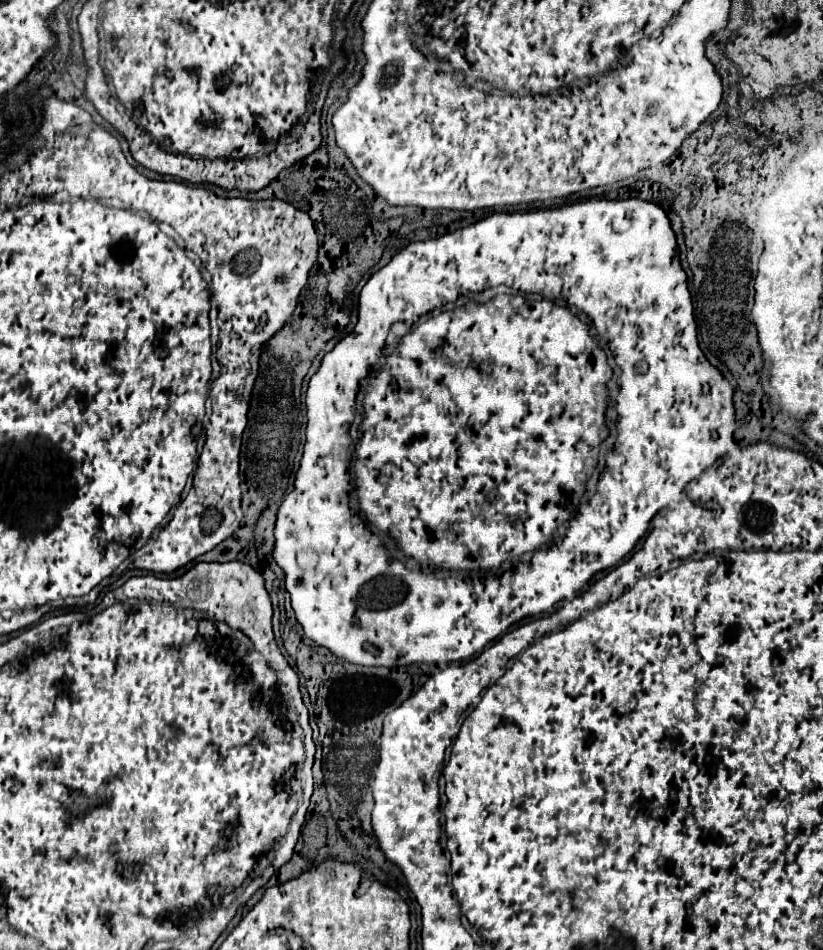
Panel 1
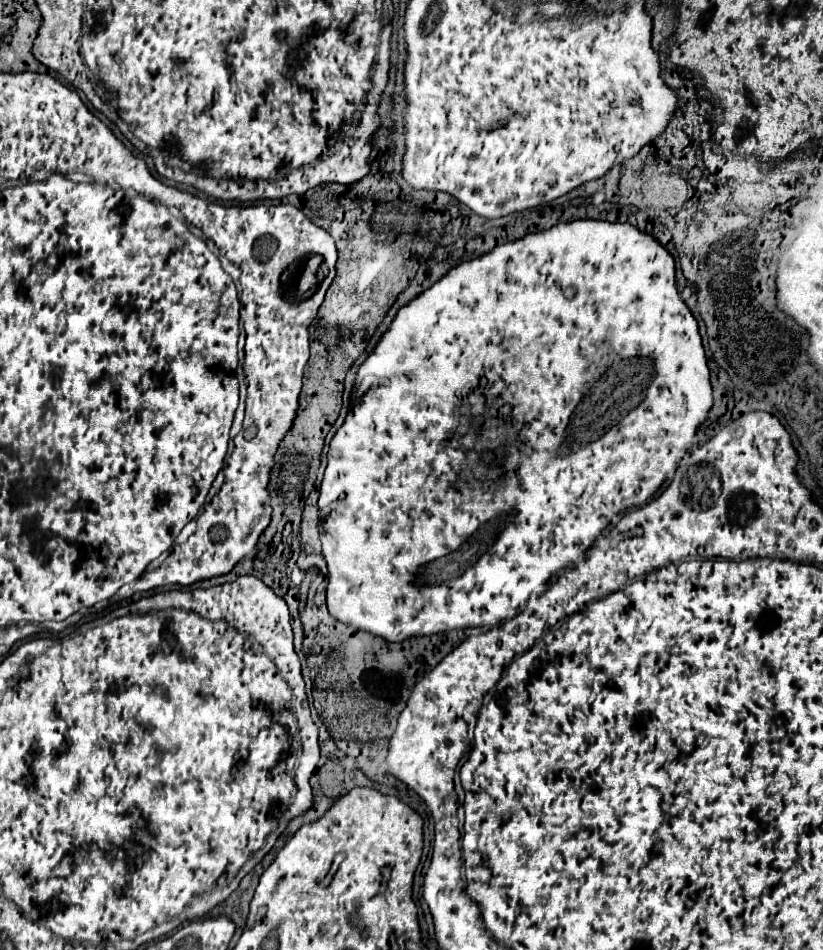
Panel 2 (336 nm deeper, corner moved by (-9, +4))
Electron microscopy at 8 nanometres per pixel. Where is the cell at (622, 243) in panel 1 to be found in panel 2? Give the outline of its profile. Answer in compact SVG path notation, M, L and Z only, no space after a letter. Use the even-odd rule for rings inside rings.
M574 220L558 224L550 230L528 234L522 240L496 246L490 254L452 268L432 288L398 310L390 330L362 364L356 388L362 388L360 398L366 396L366 404L358 402L352 407L332 438L328 466L320 484L320 518L326 518L322 526L322 554L330 572L328 610L336 620L358 630L368 630L388 642L402 642L410 636L426 636L472 626L492 628L502 618L514 616L532 592L540 594L548 588L548 580L556 570L580 558L602 534L610 532L617 516L621 517L651 502L659 489L662 494L664 482L670 484L680 460L692 448L692 438L698 424L704 422L712 406L710 370L706 366L698 322L676 290L674 258L652 236L636 230L634 226L610 224L602 220ZM483 395L487 404L492 405L488 416L484 414ZM490 416L496 418L496 422L510 422L508 426L514 426L514 434L506 436L508 452L499 456L500 464L496 464L487 450L474 445L474 434L488 422Z

